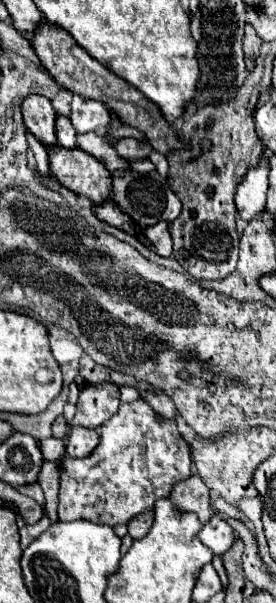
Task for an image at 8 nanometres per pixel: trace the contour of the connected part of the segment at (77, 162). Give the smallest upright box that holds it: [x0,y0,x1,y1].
[49,148,111,204]

